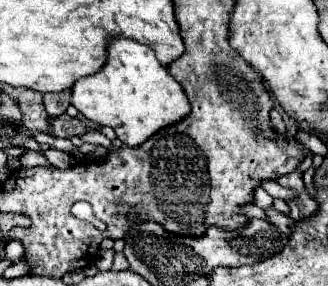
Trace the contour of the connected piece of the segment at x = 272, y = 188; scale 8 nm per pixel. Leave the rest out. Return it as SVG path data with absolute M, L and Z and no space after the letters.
M263 181L261 182L261 187L272 198L279 198L286 201L296 197L296 193L293 190L280 186L276 181Z

